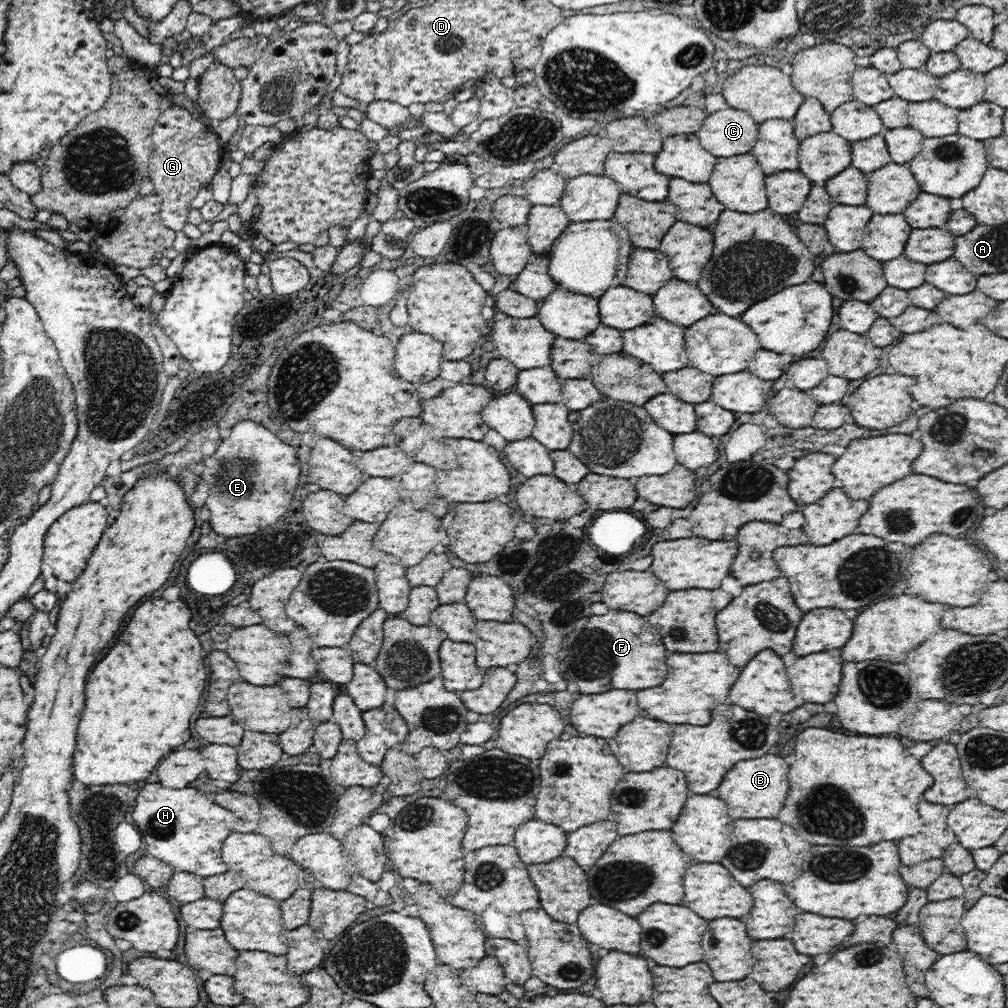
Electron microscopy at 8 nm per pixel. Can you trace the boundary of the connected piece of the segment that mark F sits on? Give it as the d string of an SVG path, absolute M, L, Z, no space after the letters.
M623 610L610 611L604 615L594 615L576 642L572 644L571 655L565 665L564 674L568 680L579 686L582 695L600 694L612 690L644 690L662 684L666 678L666 648L658 630L650 624L648 616L640 616L633 612Z

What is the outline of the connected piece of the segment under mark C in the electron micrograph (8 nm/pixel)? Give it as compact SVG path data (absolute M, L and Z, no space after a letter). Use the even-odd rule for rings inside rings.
M728 107L708 115L695 136L710 154L728 158L750 153L758 133L759 124L748 112Z

